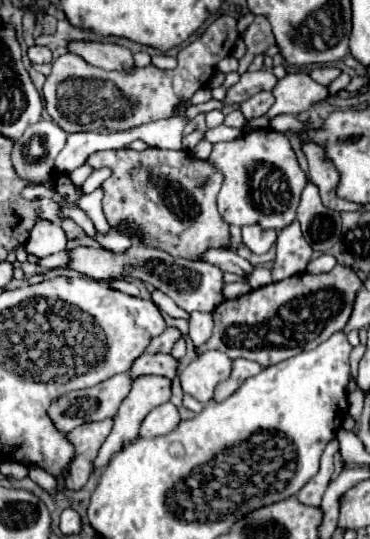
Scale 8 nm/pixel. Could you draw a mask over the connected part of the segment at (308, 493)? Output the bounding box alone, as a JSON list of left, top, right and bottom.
[296,438,338,506]

